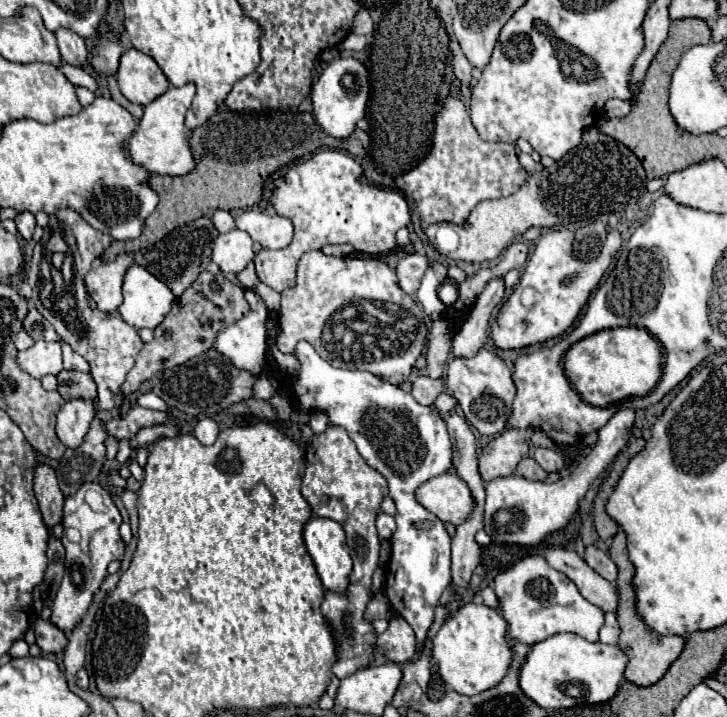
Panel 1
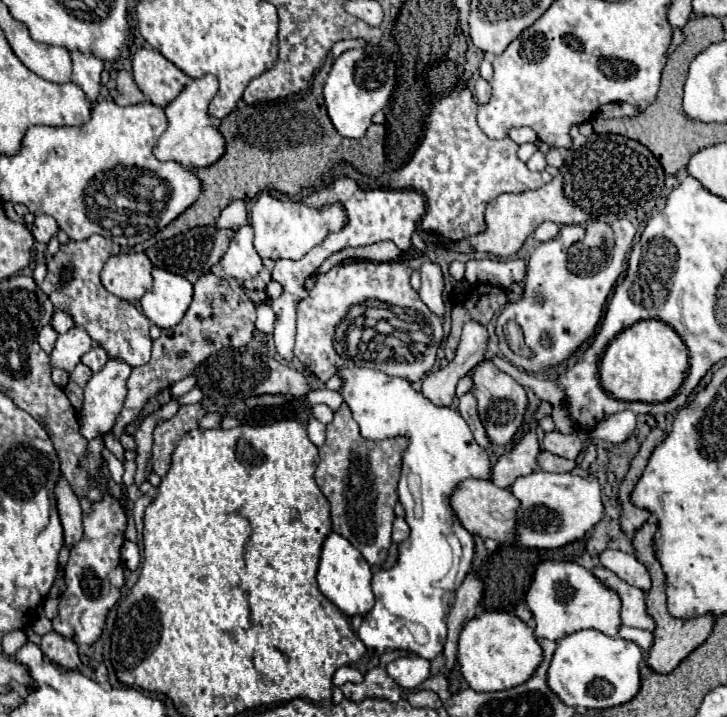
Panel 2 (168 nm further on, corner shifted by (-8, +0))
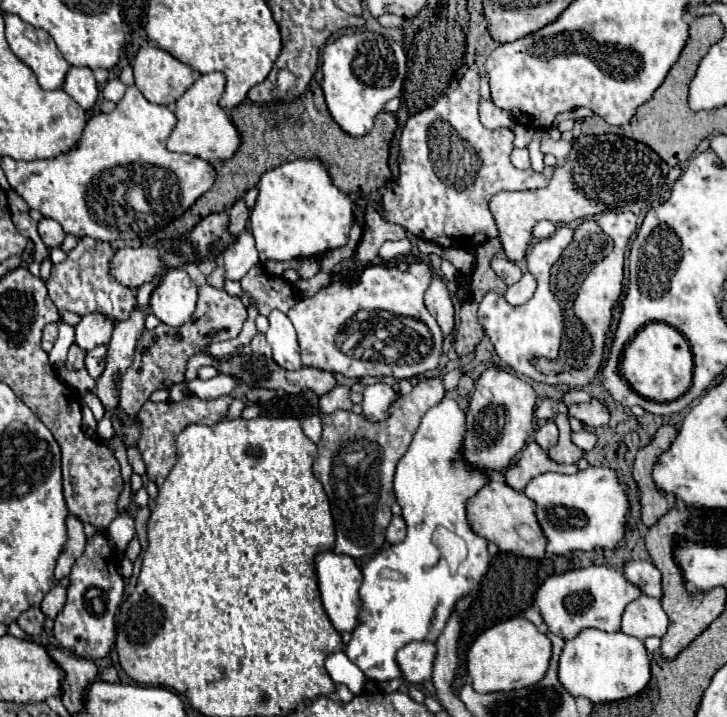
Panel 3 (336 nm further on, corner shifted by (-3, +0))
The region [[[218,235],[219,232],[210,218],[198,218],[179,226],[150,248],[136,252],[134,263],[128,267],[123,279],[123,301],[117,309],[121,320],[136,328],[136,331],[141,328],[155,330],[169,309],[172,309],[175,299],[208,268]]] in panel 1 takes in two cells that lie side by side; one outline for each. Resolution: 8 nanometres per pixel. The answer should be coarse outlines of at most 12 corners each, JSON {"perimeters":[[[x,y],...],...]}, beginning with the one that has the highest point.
{"perimeters":[[[198,218],[134,255],[175,299],[211,262],[219,232]],[[135,262],[117,313],[136,331],[155,330],[175,301]]]}

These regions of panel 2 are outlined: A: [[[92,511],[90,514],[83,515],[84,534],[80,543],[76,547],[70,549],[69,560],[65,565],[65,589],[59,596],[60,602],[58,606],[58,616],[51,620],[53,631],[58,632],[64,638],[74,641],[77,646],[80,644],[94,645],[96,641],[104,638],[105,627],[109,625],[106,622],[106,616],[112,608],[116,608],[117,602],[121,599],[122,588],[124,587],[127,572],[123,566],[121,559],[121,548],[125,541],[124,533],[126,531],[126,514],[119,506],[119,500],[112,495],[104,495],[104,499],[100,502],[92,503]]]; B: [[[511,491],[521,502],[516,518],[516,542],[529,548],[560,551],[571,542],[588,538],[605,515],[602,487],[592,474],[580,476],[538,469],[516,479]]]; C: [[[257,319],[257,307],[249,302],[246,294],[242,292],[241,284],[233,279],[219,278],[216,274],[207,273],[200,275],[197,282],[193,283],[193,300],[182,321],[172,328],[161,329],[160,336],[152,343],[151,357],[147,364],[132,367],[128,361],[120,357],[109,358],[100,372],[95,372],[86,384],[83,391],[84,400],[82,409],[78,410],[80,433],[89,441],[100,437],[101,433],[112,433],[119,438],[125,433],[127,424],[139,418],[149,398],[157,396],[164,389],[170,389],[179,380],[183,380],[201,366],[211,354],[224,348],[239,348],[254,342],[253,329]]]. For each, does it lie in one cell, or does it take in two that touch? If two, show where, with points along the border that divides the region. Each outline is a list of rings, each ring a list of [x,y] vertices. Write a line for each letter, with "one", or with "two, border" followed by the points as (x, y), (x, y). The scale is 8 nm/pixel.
A: one
B: one
C: two, border (133, 367), (127, 377), (125, 398), (111, 432)

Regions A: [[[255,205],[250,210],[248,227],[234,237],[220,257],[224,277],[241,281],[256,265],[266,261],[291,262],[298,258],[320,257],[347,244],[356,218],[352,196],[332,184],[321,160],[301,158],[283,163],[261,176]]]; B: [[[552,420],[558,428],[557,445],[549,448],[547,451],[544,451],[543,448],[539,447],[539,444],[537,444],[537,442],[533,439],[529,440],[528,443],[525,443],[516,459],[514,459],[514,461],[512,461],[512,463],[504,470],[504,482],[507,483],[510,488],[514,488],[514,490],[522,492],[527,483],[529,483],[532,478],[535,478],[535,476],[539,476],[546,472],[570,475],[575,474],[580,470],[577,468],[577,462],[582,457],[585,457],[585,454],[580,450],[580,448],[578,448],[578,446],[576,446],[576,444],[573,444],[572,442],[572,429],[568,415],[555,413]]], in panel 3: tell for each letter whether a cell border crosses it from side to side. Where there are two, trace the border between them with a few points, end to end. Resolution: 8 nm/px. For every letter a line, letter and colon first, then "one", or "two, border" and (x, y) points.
A: two, border (249, 229), (255, 246), (261, 263)
B: two, border (546, 451), (545, 453), (557, 463), (576, 464)

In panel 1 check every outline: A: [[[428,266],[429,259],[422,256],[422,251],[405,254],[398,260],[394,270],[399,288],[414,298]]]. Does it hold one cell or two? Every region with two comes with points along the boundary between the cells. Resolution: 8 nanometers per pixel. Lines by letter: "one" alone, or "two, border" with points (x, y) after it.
A: one

